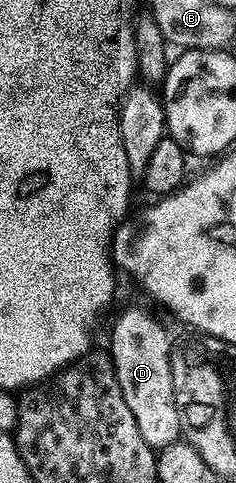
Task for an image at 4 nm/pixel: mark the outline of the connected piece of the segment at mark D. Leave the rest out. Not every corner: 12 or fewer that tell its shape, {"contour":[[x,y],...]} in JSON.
{"contour":[[134,307],[110,331],[124,401],[155,449],[179,442],[172,338]]}

